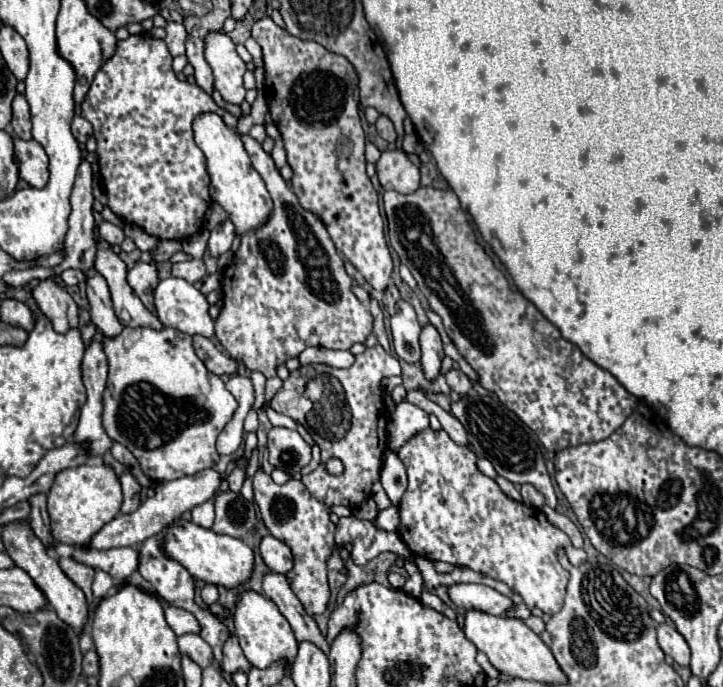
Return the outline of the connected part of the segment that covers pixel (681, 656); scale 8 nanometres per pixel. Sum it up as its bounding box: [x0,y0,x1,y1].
[656,622,690,666]

